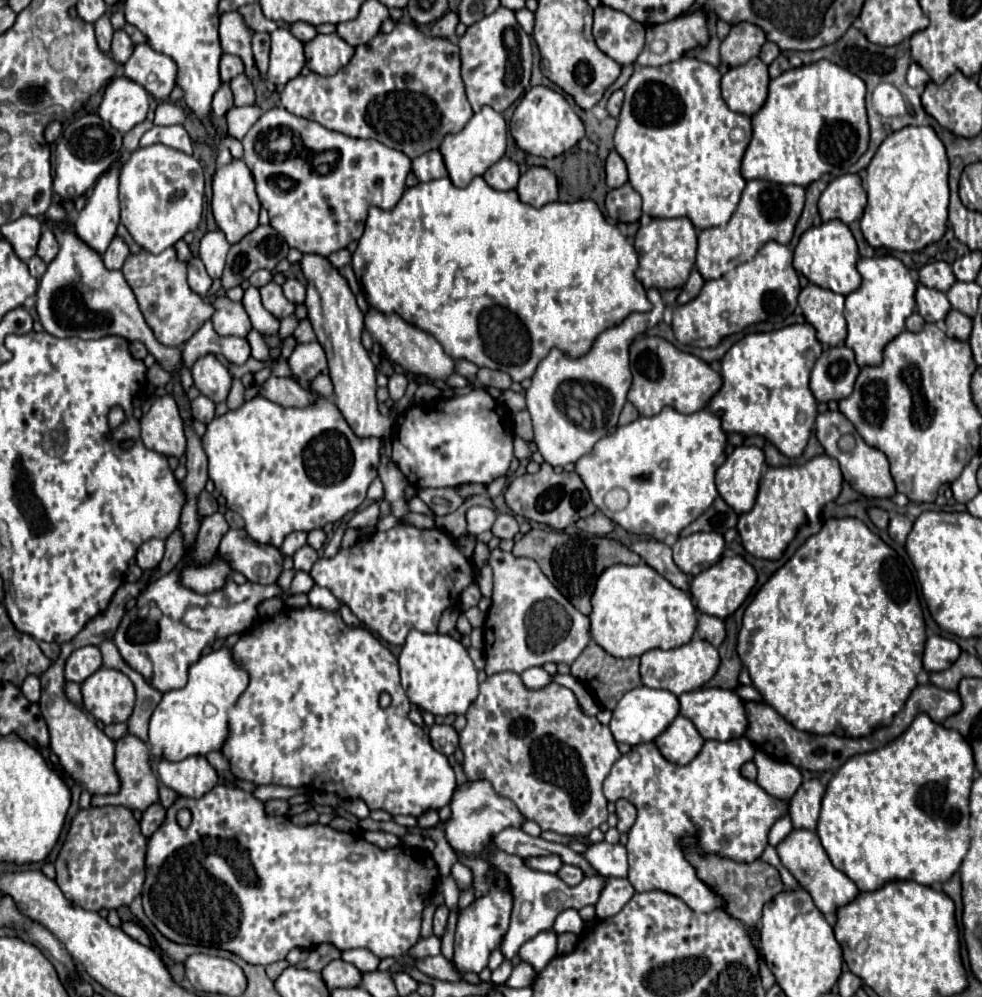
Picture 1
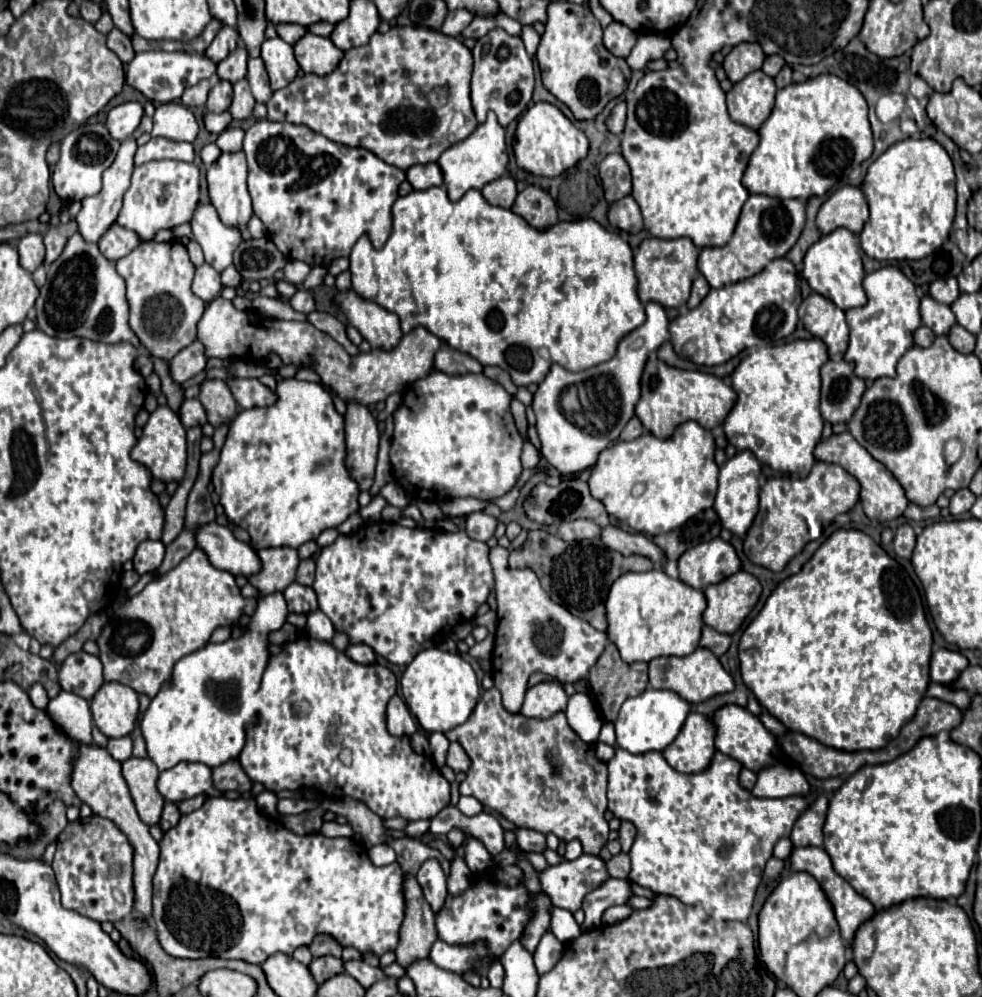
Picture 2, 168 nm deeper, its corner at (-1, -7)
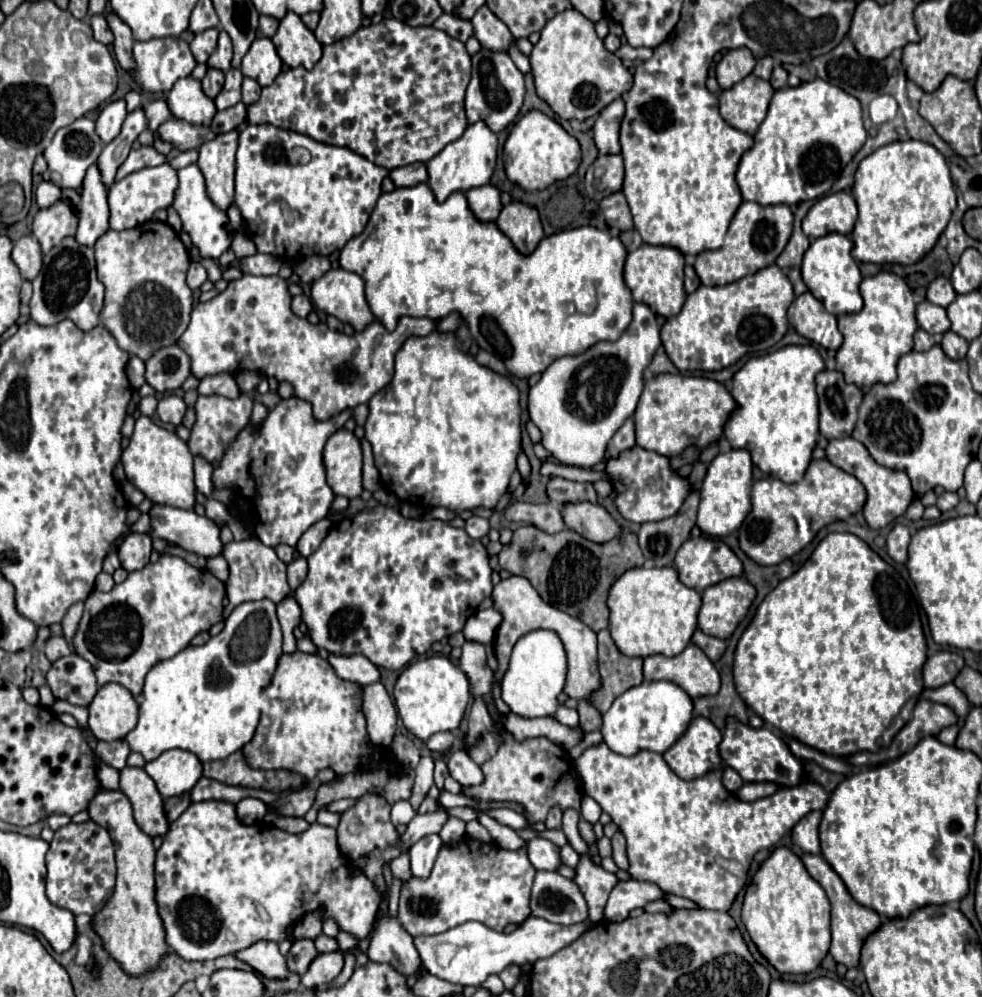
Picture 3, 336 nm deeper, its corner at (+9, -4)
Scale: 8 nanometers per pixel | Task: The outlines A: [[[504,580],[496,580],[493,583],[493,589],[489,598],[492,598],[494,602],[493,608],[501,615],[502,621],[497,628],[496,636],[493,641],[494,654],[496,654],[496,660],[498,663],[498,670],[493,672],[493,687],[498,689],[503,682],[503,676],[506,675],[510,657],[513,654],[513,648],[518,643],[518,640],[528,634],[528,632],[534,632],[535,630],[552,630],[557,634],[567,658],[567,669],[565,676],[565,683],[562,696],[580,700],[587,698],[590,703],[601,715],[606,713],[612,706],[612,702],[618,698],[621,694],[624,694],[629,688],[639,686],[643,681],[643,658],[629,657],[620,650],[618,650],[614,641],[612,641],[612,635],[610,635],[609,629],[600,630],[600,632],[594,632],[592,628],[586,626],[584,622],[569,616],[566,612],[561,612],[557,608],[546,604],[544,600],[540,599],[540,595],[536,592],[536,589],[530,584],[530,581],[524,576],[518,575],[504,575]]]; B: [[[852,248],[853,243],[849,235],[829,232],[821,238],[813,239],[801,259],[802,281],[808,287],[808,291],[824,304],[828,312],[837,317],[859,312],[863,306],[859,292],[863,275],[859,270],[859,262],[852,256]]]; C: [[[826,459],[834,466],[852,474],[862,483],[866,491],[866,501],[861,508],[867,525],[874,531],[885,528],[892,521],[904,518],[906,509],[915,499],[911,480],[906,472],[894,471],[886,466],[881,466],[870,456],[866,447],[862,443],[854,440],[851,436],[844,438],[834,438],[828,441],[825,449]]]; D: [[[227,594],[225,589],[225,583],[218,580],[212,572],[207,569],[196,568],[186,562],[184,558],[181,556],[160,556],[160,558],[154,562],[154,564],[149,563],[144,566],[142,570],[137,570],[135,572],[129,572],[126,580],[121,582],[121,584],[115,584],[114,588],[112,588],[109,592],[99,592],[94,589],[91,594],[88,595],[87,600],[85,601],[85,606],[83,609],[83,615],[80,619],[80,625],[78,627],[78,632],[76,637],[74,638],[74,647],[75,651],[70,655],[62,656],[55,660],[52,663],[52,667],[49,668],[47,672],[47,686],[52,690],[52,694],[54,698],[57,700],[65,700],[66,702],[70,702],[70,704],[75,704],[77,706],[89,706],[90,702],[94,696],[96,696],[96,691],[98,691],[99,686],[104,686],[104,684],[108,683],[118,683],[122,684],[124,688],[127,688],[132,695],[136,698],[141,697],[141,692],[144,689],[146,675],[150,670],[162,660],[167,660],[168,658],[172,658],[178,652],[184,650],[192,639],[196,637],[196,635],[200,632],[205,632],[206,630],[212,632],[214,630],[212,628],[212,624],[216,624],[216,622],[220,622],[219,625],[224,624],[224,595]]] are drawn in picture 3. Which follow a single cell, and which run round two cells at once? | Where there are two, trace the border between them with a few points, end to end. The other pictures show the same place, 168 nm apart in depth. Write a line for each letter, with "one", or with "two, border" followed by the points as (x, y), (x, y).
A: two, border (597, 633), (596, 663), (599, 686), (591, 693), (590, 699)
B: one
C: one
D: two, border (74, 652), (81, 655), (91, 666), (98, 687)

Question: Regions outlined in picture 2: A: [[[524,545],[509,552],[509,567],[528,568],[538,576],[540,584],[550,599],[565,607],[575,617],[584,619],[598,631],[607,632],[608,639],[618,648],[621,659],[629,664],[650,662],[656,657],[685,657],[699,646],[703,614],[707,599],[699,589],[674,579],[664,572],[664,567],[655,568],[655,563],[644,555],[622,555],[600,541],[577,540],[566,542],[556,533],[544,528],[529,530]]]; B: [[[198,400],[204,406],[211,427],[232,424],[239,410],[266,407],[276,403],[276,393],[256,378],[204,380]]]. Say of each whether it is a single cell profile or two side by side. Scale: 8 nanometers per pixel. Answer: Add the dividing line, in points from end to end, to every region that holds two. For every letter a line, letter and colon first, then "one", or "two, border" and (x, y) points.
A: two, border (654, 568), (644, 571), (624, 572), (611, 585), (604, 603), (607, 631)
B: two, border (225, 380), (224, 382), (239, 409)

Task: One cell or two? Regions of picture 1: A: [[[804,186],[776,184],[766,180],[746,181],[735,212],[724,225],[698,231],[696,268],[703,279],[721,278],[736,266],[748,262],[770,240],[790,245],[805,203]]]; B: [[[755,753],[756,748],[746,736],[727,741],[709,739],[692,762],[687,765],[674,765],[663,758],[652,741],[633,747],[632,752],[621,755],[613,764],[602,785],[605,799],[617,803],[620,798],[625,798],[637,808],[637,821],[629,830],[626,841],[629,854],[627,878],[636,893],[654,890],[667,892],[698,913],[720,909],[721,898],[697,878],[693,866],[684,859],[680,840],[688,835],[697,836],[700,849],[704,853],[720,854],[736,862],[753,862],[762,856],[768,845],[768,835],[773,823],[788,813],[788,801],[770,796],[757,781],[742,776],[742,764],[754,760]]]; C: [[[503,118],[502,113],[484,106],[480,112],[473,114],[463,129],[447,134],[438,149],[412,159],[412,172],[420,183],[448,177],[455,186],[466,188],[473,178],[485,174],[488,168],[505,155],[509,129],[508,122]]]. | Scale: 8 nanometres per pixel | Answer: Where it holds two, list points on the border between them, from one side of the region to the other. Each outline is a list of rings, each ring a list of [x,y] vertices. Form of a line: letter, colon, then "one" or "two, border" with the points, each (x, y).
A: one
B: one
C: two, border (438, 148), (444, 162), (448, 176)

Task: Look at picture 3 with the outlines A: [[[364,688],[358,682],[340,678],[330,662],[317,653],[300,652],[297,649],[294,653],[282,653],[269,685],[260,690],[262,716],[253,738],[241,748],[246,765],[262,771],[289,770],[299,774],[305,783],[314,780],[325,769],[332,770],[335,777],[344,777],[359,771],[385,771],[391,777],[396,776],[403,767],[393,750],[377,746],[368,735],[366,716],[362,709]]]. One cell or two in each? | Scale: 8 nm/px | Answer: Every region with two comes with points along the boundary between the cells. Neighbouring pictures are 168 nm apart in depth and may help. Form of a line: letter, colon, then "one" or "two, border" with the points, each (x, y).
A: one

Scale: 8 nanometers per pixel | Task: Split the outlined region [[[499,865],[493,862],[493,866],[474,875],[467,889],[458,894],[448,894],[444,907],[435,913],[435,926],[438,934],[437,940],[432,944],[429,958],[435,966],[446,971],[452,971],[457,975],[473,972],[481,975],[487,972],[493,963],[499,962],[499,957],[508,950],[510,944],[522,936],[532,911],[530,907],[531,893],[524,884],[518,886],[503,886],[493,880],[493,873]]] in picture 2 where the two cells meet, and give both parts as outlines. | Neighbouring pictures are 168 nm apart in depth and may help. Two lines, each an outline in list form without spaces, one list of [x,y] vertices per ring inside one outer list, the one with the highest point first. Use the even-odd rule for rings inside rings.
[[[493,862],[493,866],[474,875],[464,892],[446,896],[444,907],[435,913],[437,939],[454,945],[485,940],[491,956],[499,958],[513,941],[522,936],[532,911],[531,893],[524,884],[503,886],[497,883],[493,880],[493,873],[497,868],[499,865]]]
[[[437,939],[432,944],[429,958],[440,969],[461,976],[470,972],[481,975],[487,972],[493,963],[499,962],[499,958],[491,956],[485,940],[454,945]]]

